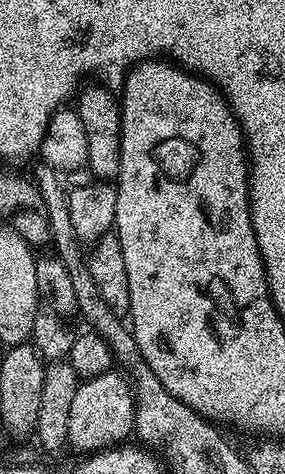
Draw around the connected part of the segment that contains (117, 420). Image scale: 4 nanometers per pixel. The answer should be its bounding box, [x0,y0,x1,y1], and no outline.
[67,369,136,453]

